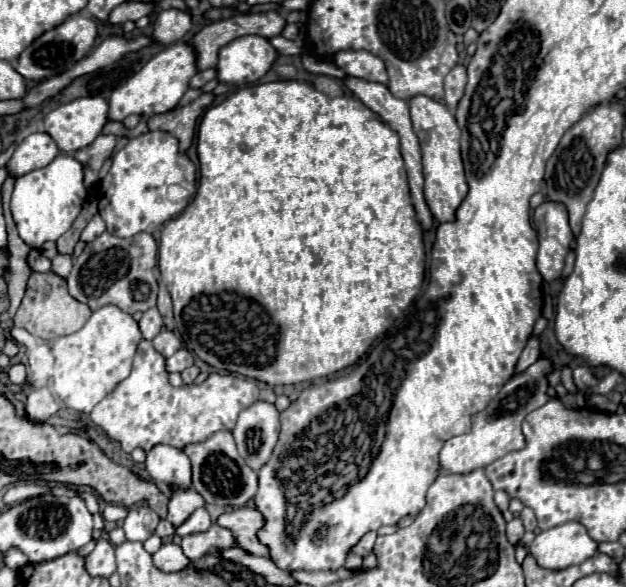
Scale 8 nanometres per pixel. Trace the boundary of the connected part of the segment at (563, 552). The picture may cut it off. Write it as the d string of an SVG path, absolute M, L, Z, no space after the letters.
M567 522L551 530L543 530L529 546L529 554L541 568L565 570L573 564L581 564L597 552L597 542L587 536L581 524Z

